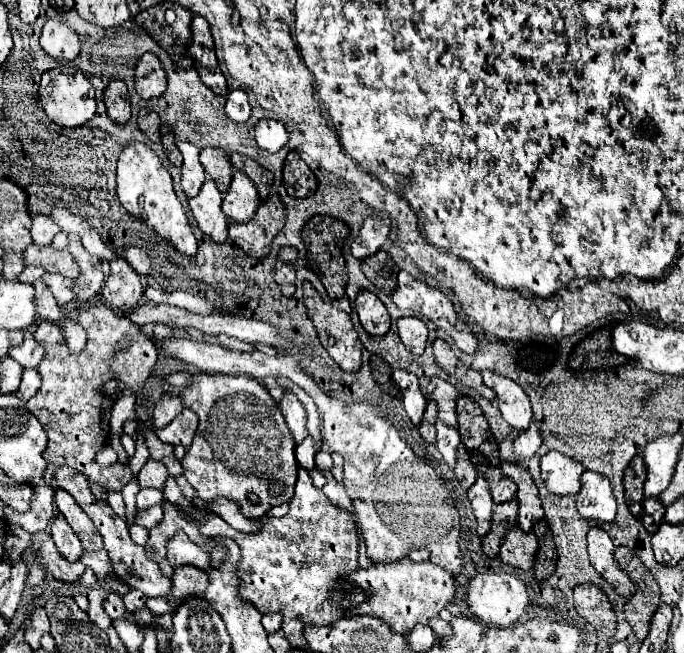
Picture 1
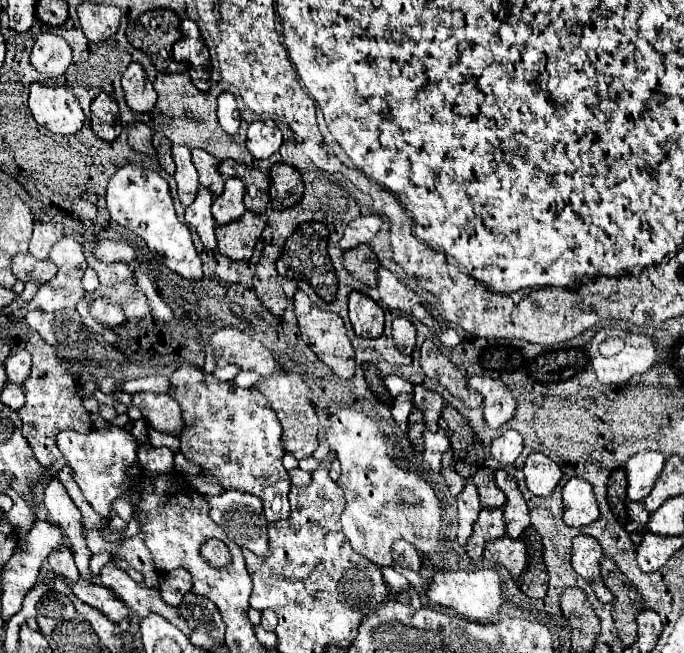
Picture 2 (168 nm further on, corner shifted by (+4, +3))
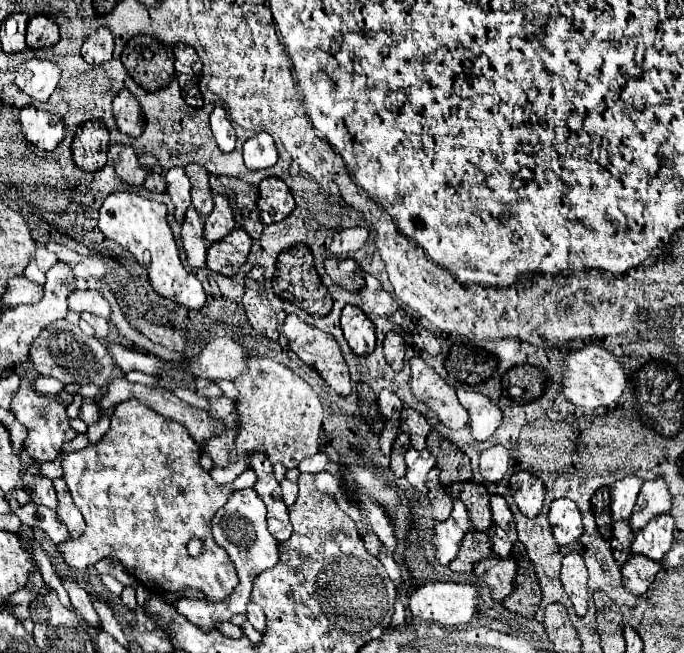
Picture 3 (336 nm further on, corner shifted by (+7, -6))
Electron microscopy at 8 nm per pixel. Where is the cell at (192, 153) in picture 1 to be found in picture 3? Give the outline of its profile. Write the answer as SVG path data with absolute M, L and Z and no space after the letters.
M172 167L166 171L166 181L168 181L168 195L176 207L174 211L174 217L176 217L176 223L182 223L184 221L184 215L186 215L186 209L192 205L190 203L190 181L184 173L182 167Z

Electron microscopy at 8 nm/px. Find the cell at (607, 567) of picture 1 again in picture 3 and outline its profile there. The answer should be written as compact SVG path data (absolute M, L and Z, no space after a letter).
M570 551L562 559L560 581L570 595L576 615L586 615L588 611L588 569L584 569L584 557L580 553Z

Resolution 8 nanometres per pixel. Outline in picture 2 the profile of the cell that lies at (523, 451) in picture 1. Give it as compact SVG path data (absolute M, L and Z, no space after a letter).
M507 430L499 438L491 442L491 456L501 464L501 466L511 466L519 458L523 450L523 438L515 430Z

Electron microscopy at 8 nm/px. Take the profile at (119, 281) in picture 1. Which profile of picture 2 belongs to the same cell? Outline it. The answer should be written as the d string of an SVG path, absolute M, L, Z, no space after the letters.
M95 300L89 304L89 314L99 322L99 324L105 324L105 326L119 326L125 322L125 314L121 310L121 306L117 304L109 304L105 300Z

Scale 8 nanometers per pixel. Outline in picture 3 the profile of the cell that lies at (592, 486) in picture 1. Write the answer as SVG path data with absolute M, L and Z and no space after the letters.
M566 497L556 499L550 505L548 519L552 525L552 535L558 545L568 545L580 539L580 533L584 533L582 513L572 499L566 499Z

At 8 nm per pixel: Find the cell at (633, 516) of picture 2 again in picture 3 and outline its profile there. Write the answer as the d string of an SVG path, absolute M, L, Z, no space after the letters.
M616 521L612 533L614 533L612 547L618 551L630 551L634 531L632 531L632 527L628 527L628 521Z

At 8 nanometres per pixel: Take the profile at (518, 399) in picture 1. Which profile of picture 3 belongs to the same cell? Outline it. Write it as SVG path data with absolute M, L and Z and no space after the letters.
M460 389L458 391L460 405L470 413L472 417L472 435L476 441L486 441L494 435L494 431L502 423L502 411L500 407L486 395Z

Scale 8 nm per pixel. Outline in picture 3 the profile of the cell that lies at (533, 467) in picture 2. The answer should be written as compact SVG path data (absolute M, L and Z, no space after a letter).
M518 471L510 477L510 487L520 511L526 517L534 519L542 509L546 497L546 485L534 473Z

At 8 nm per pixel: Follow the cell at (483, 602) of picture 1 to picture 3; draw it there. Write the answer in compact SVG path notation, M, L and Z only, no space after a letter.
M434 581L418 587L410 595L410 609L414 617L420 617L422 621L434 623L438 621L444 627L456 627L456 625L466 625L474 619L478 613L478 593L476 585L466 585L466 583L444 583L444 581Z

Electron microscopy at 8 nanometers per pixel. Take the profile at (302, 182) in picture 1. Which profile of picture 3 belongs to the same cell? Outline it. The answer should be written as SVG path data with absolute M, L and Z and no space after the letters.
M272 177L272 181L260 183L260 197L258 197L258 211L266 225L286 219L294 209L294 197L290 195L290 189L286 183L278 177Z

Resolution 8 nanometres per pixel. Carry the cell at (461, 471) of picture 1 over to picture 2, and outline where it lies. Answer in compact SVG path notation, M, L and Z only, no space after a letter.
M447 450L447 452L443 454L441 464L443 464L443 476L445 476L445 480L447 480L449 492L451 492L451 496L457 496L457 494L465 488L465 480L463 480L463 478L455 472L455 468L453 468L453 452L451 452L451 450Z

